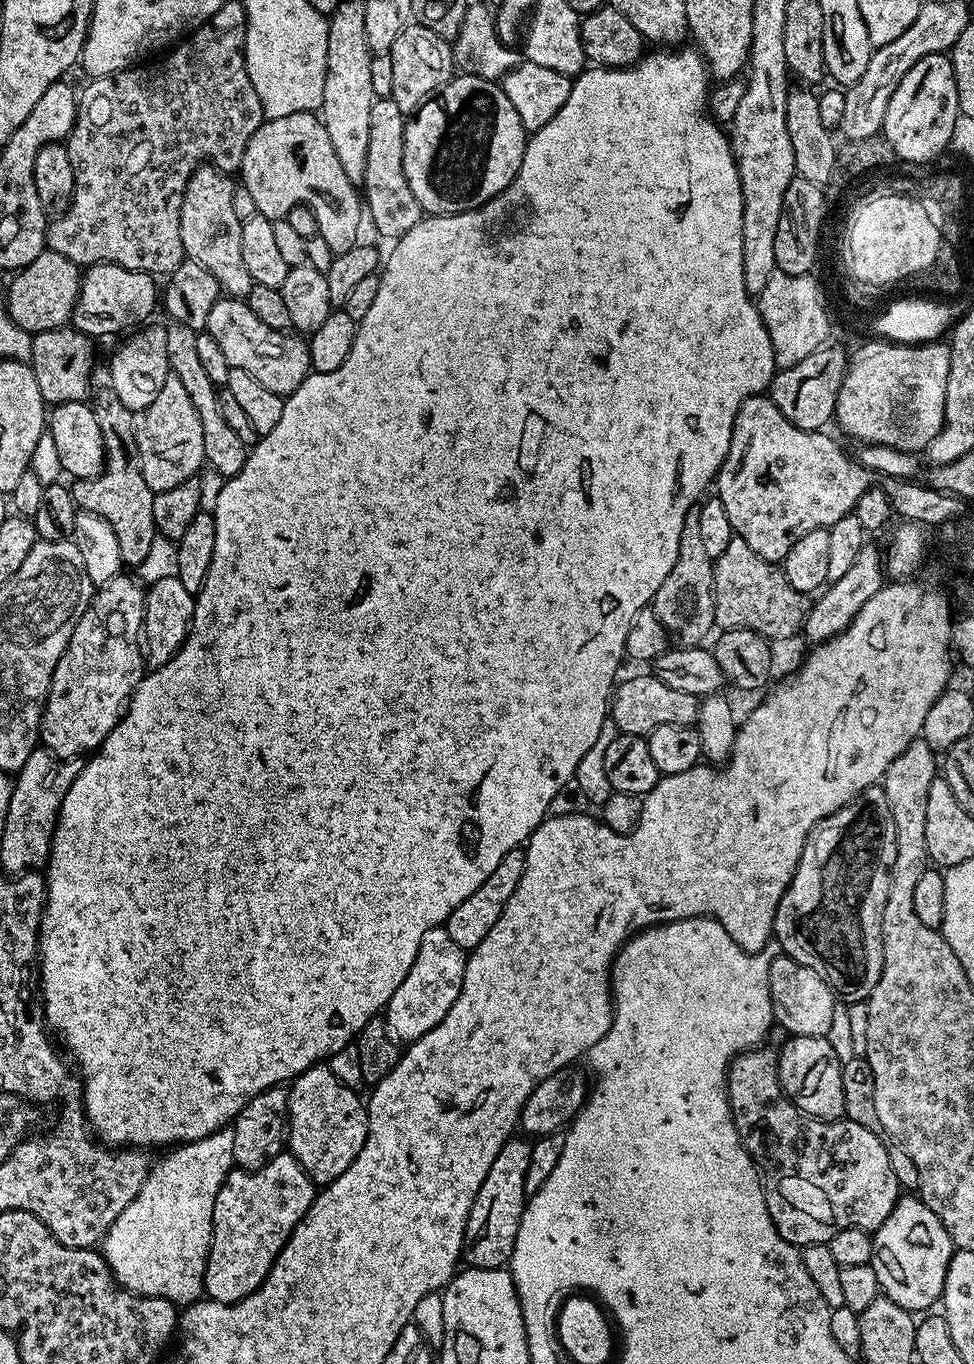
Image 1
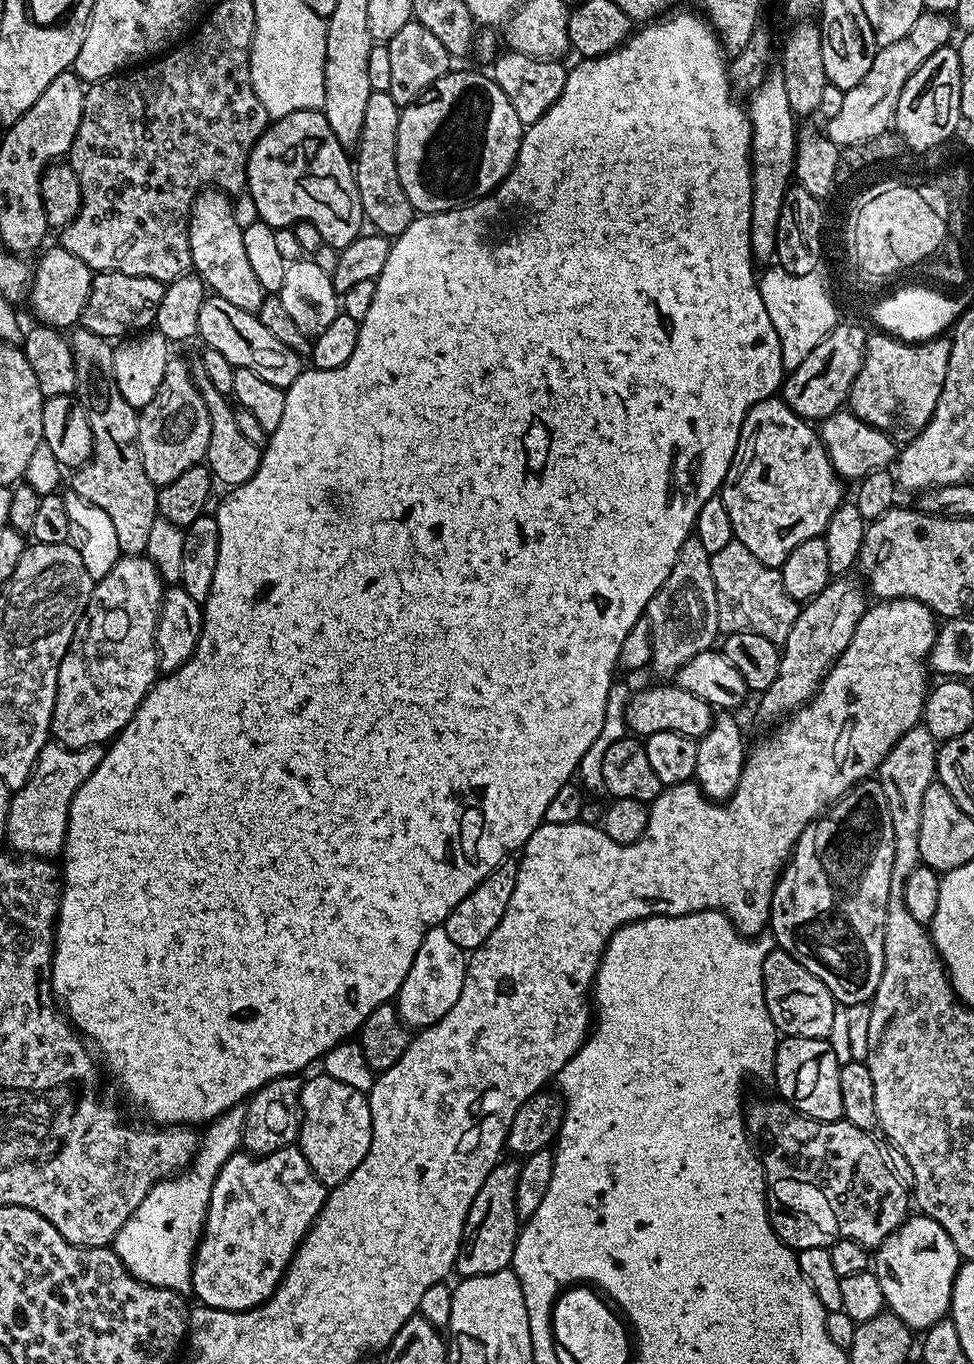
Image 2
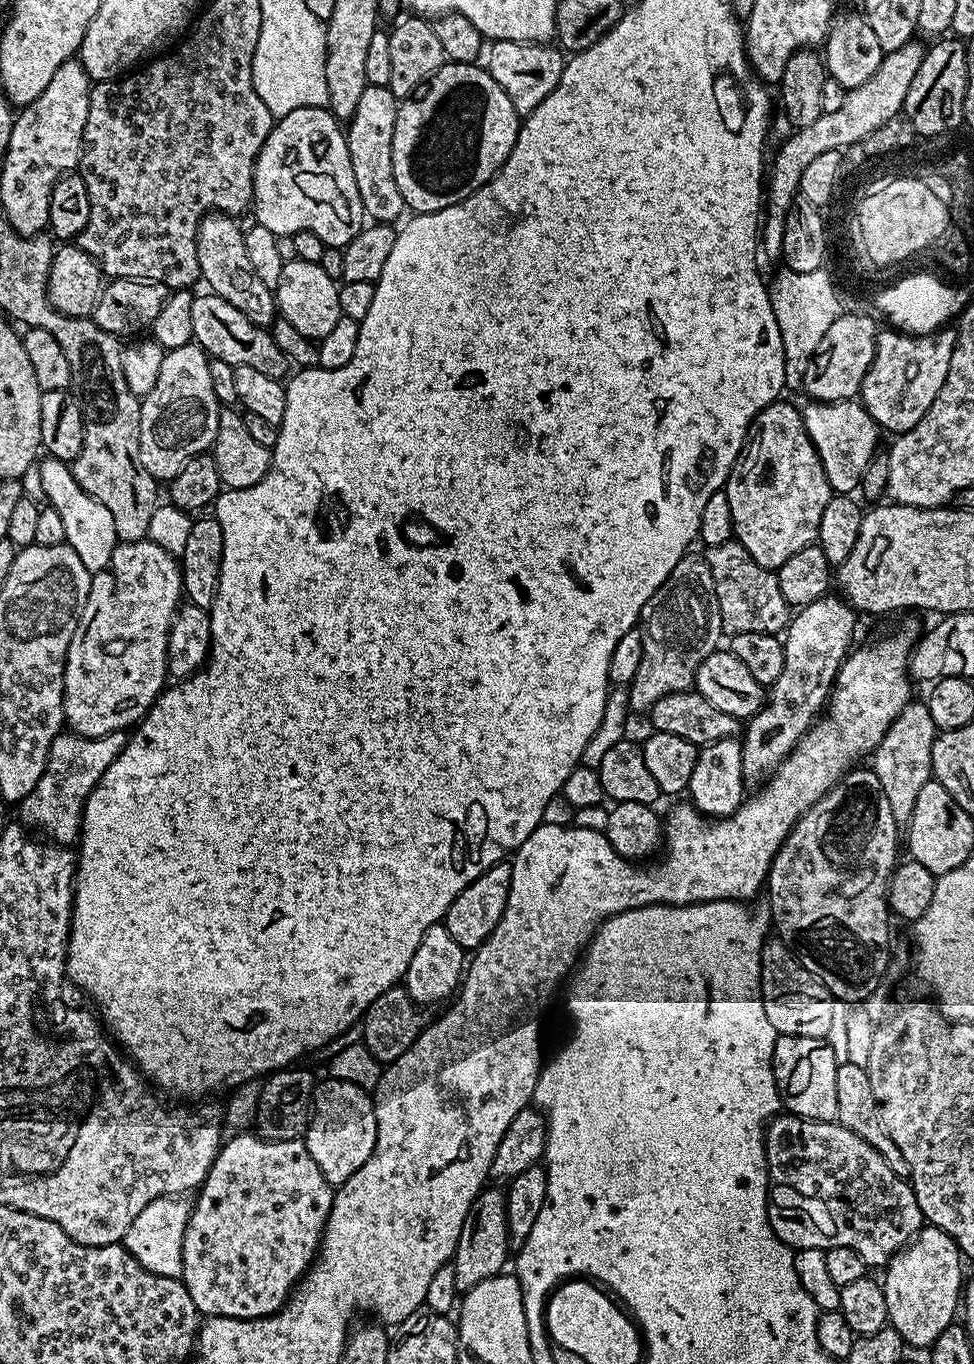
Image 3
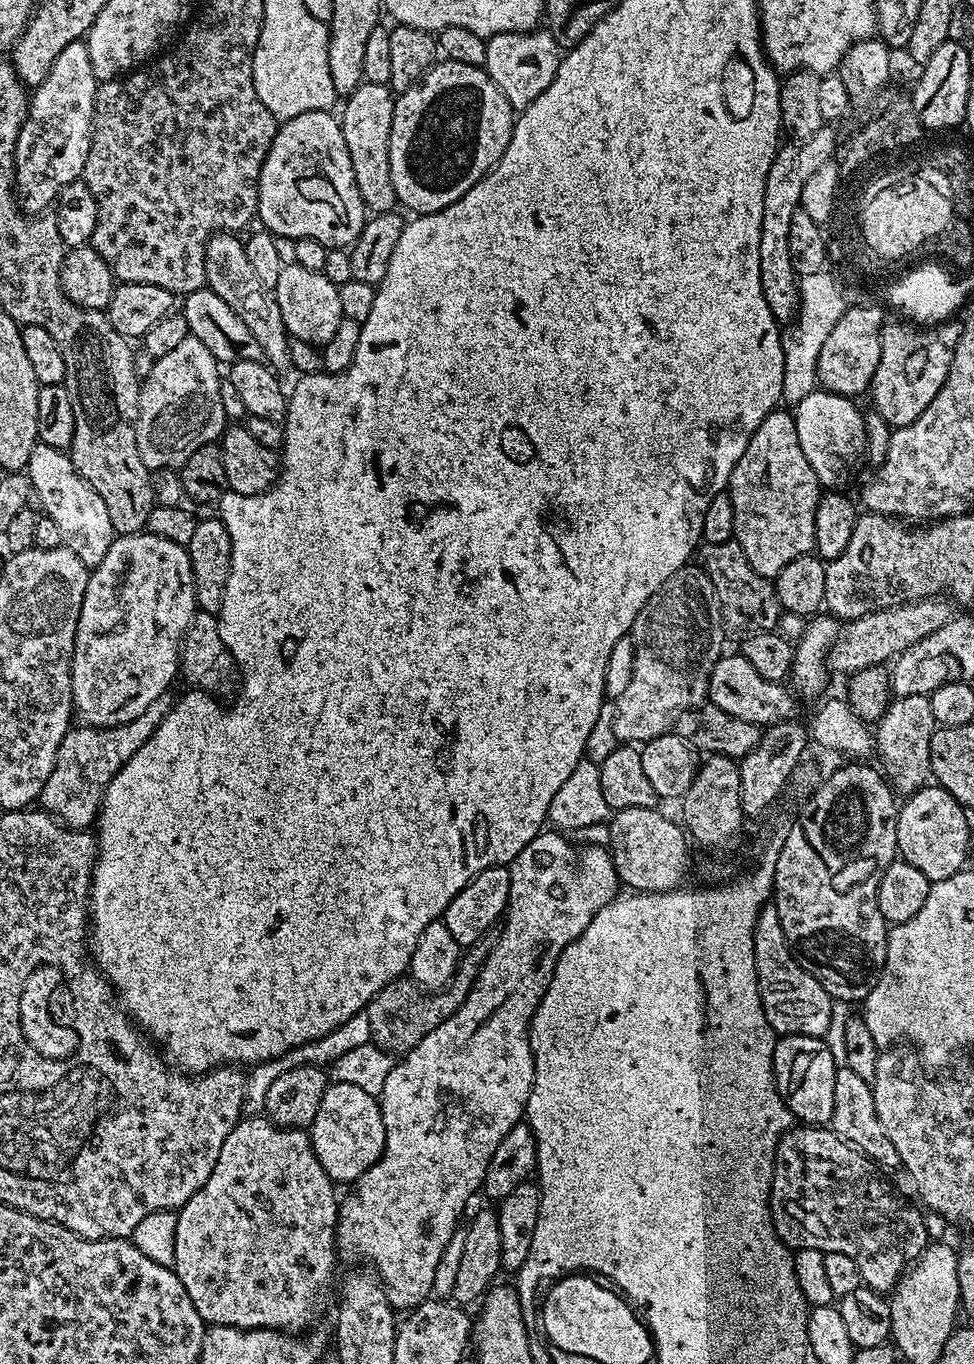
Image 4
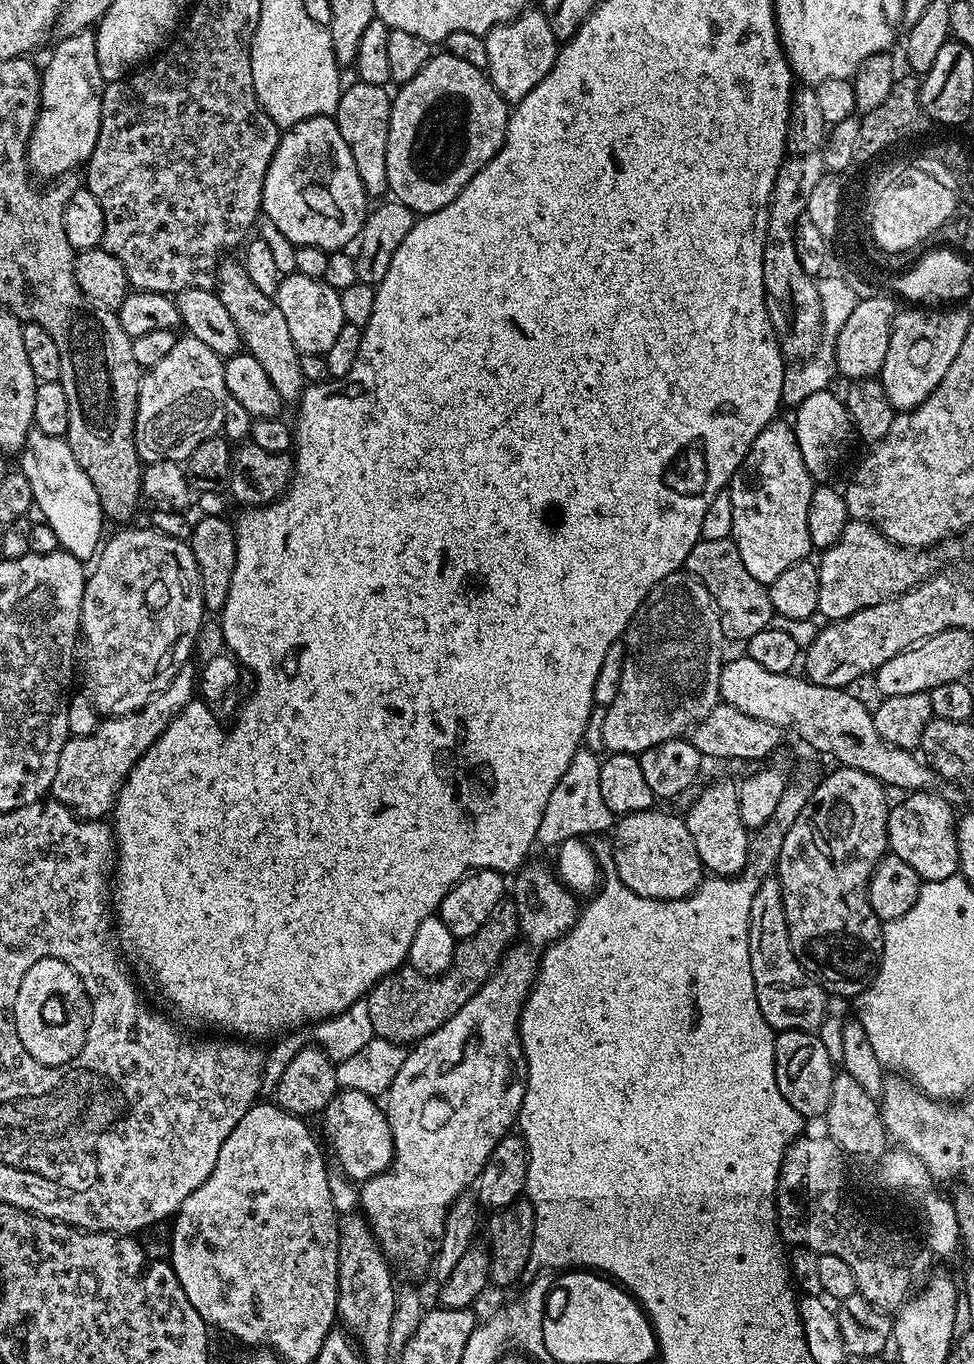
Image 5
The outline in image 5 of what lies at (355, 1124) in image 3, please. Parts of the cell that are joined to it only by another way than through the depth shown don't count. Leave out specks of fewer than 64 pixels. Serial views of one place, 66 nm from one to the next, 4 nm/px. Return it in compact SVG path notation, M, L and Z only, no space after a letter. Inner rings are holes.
M349 1088L337 1091L336 1097L324 1107L322 1119L324 1128L328 1131L328 1144L332 1147L332 1152L336 1155L335 1163L344 1173L357 1182L363 1182L382 1174L392 1165L394 1158L394 1138L390 1134L390 1122L388 1121L385 1109L380 1108L375 1099L358 1090Z

